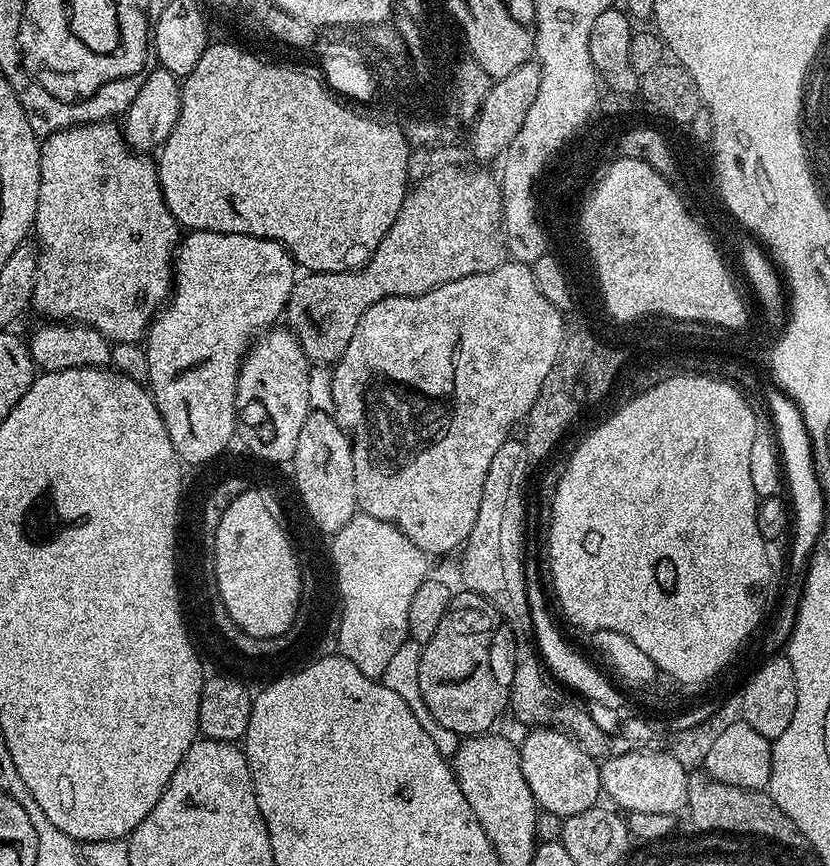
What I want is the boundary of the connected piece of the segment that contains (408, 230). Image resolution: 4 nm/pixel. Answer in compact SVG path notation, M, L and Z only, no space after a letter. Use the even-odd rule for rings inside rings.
M456 164L435 168L415 181L402 202L402 210L398 210L398 218L394 218L394 226L386 230L386 238L382 238L367 264L355 272L308 272L297 279L288 299L286 324L313 365L332 366L342 358L362 314L374 302L395 296L421 296L446 282L489 272L505 263L502 189L497 177L480 168L459 168Z

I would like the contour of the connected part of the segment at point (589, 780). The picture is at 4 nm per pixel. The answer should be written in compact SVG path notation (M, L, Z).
M532 728L524 744L519 745L520 761L522 762L522 774L526 778L526 786L534 794L537 805L543 811L553 812L561 818L567 818L574 814L591 813L596 799L602 796L600 784L600 764L576 740L573 740L567 732L559 732L556 728Z

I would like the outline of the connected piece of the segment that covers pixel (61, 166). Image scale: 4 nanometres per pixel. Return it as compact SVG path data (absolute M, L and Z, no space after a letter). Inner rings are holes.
M116 122L103 124L79 124L77 128L67 128L43 137L40 146L40 185L38 186L38 210L34 225L34 240L38 245L36 257L38 268L34 278L31 307L52 322L75 322L90 324L98 334L102 334L112 344L130 342L141 343L147 337L148 328L156 313L164 307L172 290L174 279L174 257L176 249L182 239L182 229L164 201L160 189L160 174L155 163L148 161L147 155L134 152L128 147L121 125Z

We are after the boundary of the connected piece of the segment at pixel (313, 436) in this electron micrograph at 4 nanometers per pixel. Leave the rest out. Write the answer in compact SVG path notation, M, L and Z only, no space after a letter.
M309 411L306 422L300 423L300 426L301 433L294 457L299 476L298 492L303 492L304 498L308 501L308 508L311 508L316 528L324 534L326 532L335 534L338 530L342 530L340 494L346 494L348 504L350 498L356 498L352 441L336 421L335 415L330 412Z

